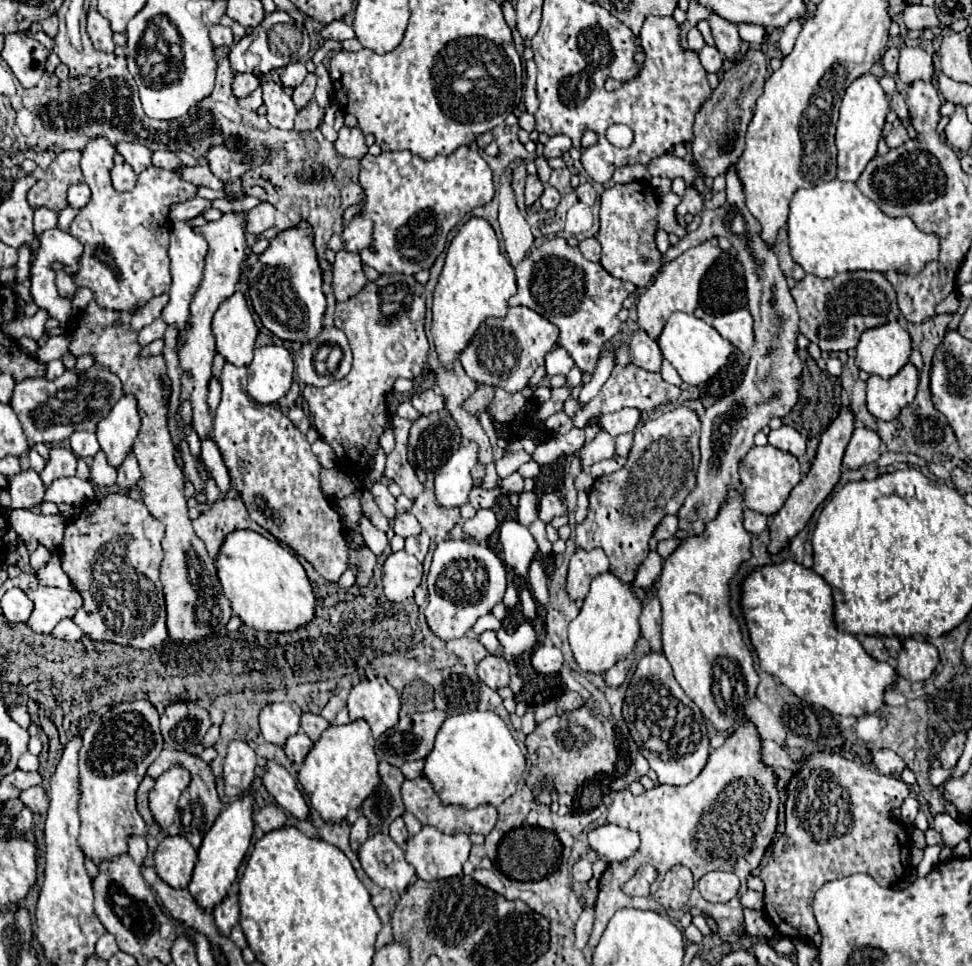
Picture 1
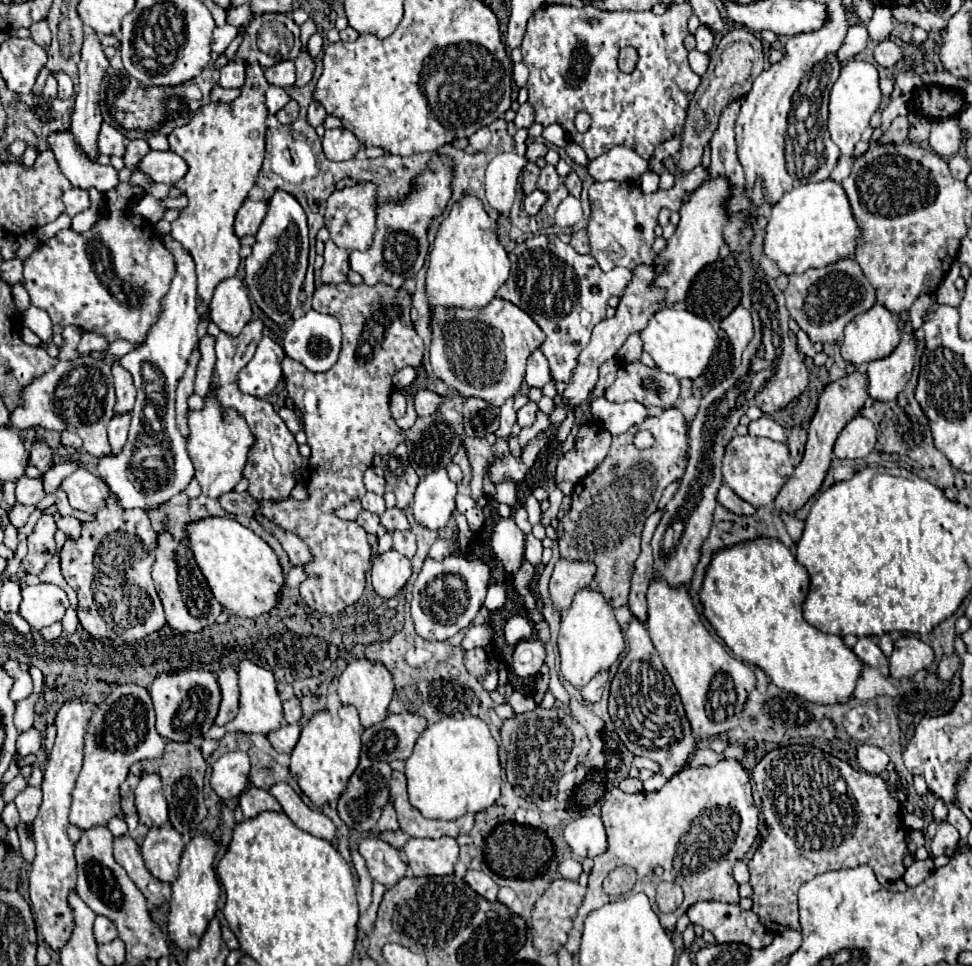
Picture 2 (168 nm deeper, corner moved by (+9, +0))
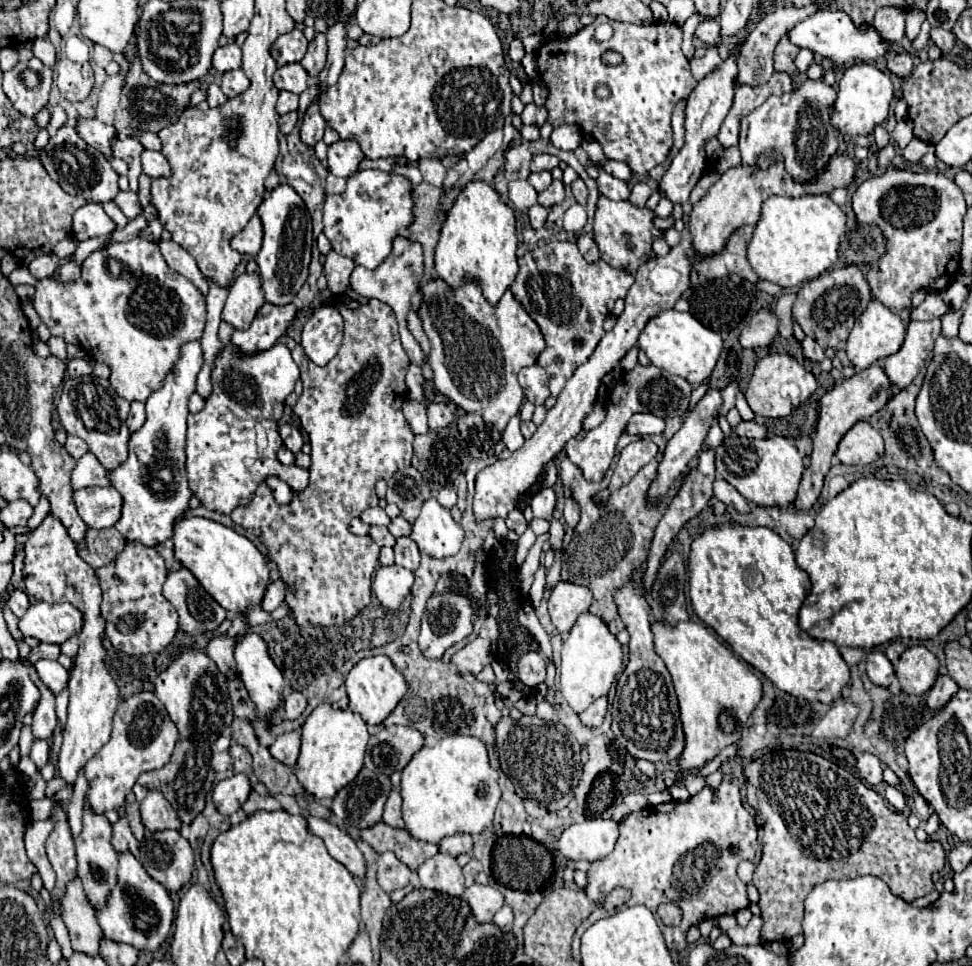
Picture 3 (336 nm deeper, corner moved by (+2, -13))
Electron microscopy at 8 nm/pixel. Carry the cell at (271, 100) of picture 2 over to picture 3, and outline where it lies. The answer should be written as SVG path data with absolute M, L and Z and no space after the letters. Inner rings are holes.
M279 93L279 101L277 101L277 113L279 115L285 115L285 113L291 113L297 109L297 95L293 93Z

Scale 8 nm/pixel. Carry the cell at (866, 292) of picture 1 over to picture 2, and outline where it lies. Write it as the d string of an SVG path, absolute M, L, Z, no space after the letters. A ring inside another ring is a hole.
M852 258L838 260L836 264L828 264L824 268L810 268L804 274L792 274L784 296L790 318L798 322L798 326L810 336L812 342L820 344L840 344L844 338L844 326L856 314L866 312L876 302L876 292L872 284L868 284L866 276L862 274L862 268Z

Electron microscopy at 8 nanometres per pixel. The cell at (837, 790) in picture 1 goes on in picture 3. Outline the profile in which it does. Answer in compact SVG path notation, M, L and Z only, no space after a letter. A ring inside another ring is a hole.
M779 749L747 763L745 775L749 785L747 799L763 819L763 857L753 875L753 885L761 897L759 907L763 915L763 943L787 943L799 935L803 931L803 901L807 893L817 883L825 883L829 879L855 879L859 875L875 875L889 885L893 895L907 903L913 903L915 899L935 891L931 875L941 871L945 865L943 847L937 841L933 841L933 845L923 845L917 841L915 831L907 825L907 817L901 811L889 809L879 793L865 787L849 771L815 753Z

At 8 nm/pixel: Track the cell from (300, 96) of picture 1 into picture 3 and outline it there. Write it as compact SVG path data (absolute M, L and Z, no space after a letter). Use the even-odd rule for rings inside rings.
M317 33L317 37L309 43L309 49L301 65L305 67L309 77L319 77L319 73L325 67L325 61L327 61L327 39L325 39L325 33Z

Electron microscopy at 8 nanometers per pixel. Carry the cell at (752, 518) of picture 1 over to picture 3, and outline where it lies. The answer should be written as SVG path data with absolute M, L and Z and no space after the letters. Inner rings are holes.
M717 479L715 485L713 485L713 489L715 489L715 497L719 501L723 501L725 505L735 507L739 513L751 513L751 505L747 503L747 499L733 485L729 485L727 481Z

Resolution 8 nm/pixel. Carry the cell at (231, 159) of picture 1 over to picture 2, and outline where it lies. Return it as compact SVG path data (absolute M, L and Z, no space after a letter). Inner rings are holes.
M248 64L246 82L232 104L210 102L200 106L188 124L174 128L168 134L170 150L182 156L188 164L184 178L174 184L188 198L188 206L184 206L172 222L170 236L190 252L196 264L198 298L202 298L202 304L198 306L200 314L206 314L218 282L234 276L240 264L240 240L234 234L234 216L246 200L250 188L256 184L256 176L264 160L268 118L264 94L268 86L270 84L264 78L260 64Z

